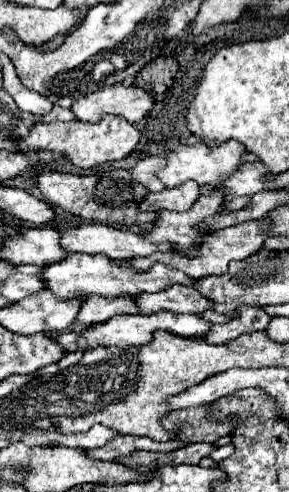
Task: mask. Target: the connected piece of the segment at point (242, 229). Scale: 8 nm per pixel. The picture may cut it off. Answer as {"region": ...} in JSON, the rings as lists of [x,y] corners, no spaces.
{"region":[[[261,218],[261,220],[243,222],[243,224],[237,224],[237,226],[231,226],[231,228],[223,228],[223,230],[215,230],[213,234],[207,234],[207,236],[203,238],[203,244],[201,244],[197,256],[191,256],[191,258],[189,258],[189,256],[181,256],[179,252],[165,252],[165,254],[157,252],[157,254],[151,254],[151,256],[145,256],[145,258],[139,256],[139,260],[129,260],[129,264],[131,264],[135,270],[143,272],[143,270],[147,270],[149,266],[153,266],[155,262],[161,262],[161,264],[167,264],[167,266],[171,266],[171,268],[177,268],[177,270],[185,272],[187,276],[191,276],[191,278],[195,278],[195,280],[205,278],[205,276],[211,276],[211,274],[221,276],[221,274],[227,272],[227,264],[229,264],[231,260],[243,260],[243,258],[255,254],[255,252],[263,246],[263,242],[265,242],[267,238],[271,238],[271,222],[265,220],[265,218]]]}

